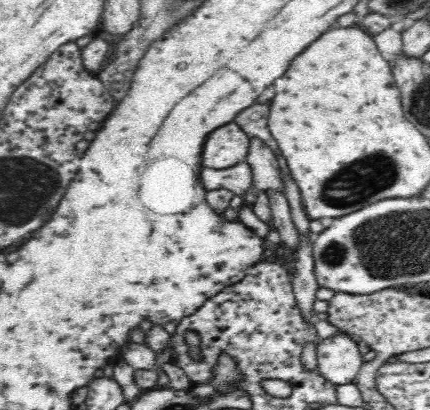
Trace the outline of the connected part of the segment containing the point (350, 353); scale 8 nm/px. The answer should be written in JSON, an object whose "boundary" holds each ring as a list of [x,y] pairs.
{"boundary":[[[345,332],[319,339],[316,357],[318,371],[334,386],[352,383],[365,363],[358,342]]]}

